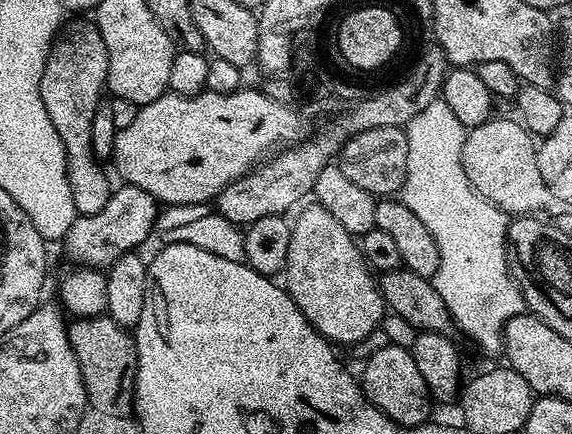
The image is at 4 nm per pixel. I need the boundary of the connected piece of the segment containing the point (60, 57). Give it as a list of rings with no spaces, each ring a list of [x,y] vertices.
[[[74,25],[65,34],[65,31],[55,40],[51,51],[46,59],[44,75],[40,81],[40,95],[44,102],[44,109],[52,121],[61,142],[64,143],[66,155],[66,174],[68,175],[69,187],[72,188],[72,199],[75,212],[79,216],[95,214],[104,207],[110,198],[112,185],[109,185],[104,172],[101,171],[99,160],[94,156],[91,147],[92,119],[95,118],[95,111],[101,104],[100,91],[105,90],[105,83],[108,71],[108,53],[104,46],[103,37],[100,35],[97,26]]]

